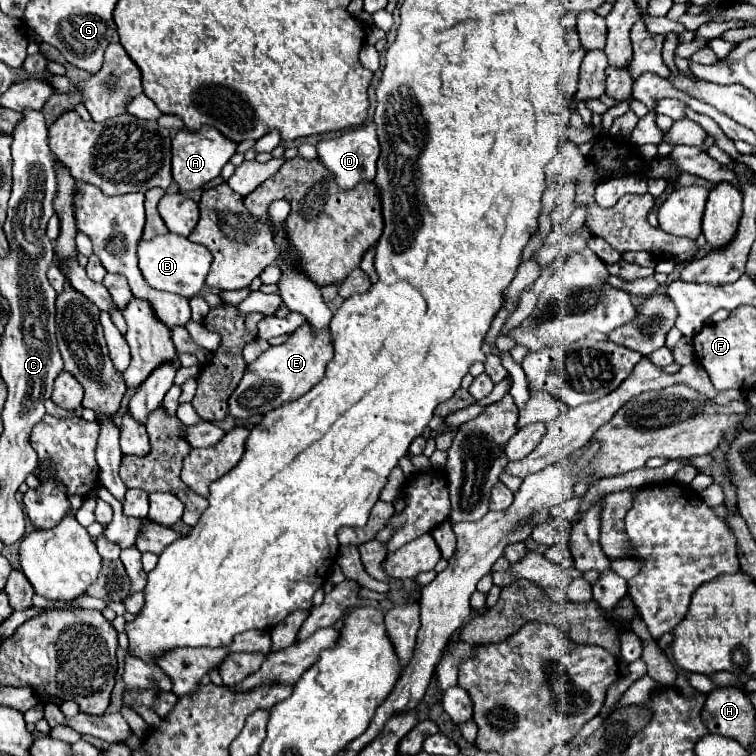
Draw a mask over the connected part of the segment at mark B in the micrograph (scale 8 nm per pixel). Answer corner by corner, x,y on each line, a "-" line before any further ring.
168,232
164,236
156,236
148,242
140,242
138,260
140,260
142,276
152,288
192,298
204,286
204,278
206,278
210,264
212,264
212,254
204,246
194,244
184,236

